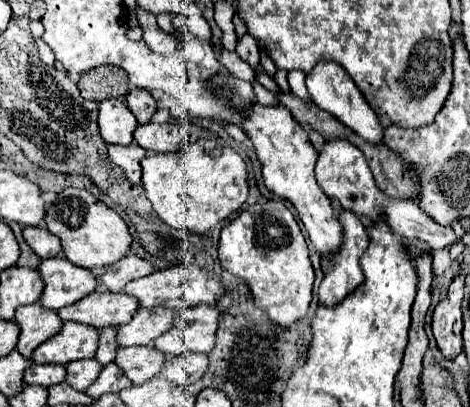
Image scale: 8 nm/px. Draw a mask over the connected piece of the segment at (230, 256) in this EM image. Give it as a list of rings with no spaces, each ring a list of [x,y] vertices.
[[[268,201],[268,203],[256,203],[248,209],[244,209],[240,215],[236,215],[220,233],[220,245],[218,245],[218,259],[224,269],[232,271],[236,277],[244,279],[254,295],[256,305],[270,315],[272,321],[278,325],[294,325],[300,317],[306,315],[308,305],[312,301],[312,285],[314,285],[314,269],[308,259],[308,247],[306,239],[290,213],[290,209],[282,201]]]

